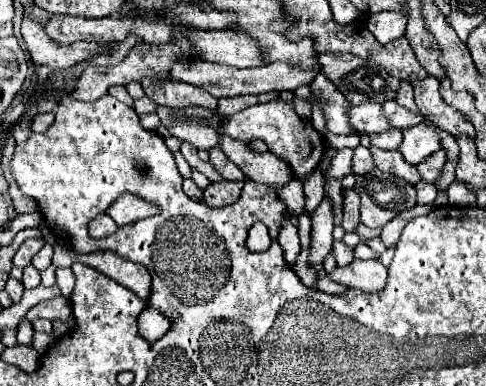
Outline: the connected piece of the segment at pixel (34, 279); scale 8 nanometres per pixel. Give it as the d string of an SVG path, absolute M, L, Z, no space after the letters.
M33 265L25 267L25 269L23 269L23 279L21 279L21 283L23 283L25 289L33 289L33 287L37 287L37 285L41 283L41 275L39 275L39 271L37 271Z

